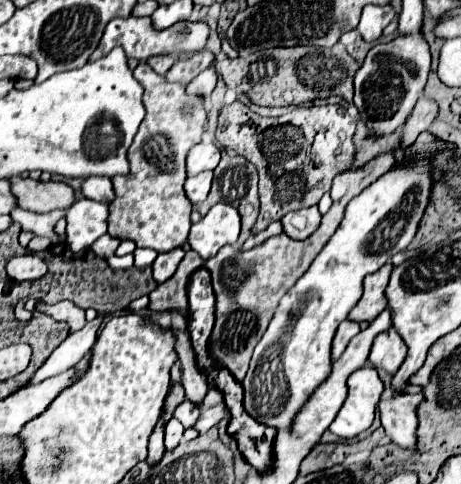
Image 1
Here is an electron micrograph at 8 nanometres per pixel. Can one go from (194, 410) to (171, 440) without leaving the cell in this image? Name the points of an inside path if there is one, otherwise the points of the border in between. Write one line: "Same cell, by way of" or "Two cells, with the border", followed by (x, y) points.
Two cells, with the border (173, 416), (176, 417), (178, 421), (180, 421), (181, 426), (184, 426), (185, 430)

